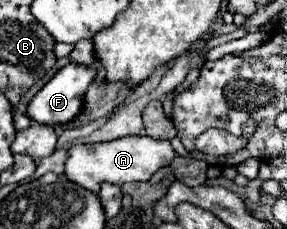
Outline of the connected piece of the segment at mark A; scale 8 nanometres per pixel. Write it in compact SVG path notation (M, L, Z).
M125 136L111 142L99 144L75 144L69 148L69 156L65 160L65 176L67 180L83 186L89 192L99 192L103 182L109 184L125 184L125 182L145 182L159 168L167 166L175 158L175 152L169 142L153 140L149 136Z

